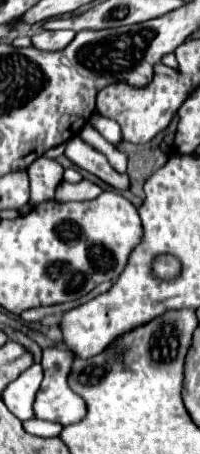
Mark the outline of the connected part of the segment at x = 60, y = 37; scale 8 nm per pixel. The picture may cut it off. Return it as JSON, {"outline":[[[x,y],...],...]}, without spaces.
{"outline":[[[43,31],[43,33],[35,33],[31,37],[33,47],[43,49],[43,51],[59,51],[65,49],[69,41],[73,41],[75,31]]]}

